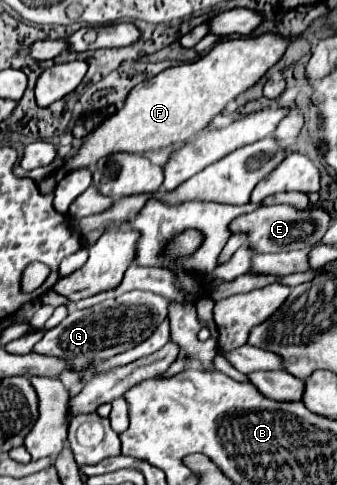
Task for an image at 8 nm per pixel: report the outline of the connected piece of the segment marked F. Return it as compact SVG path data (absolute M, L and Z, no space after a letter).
M279 33L223 39L205 57L165 69L149 81L135 85L135 89L131 89L127 95L125 107L103 121L89 137L85 137L79 153L67 159L59 175L79 167L93 167L101 157L117 151L145 153L177 141L193 139L203 127L207 127L213 115L223 111L223 107L237 95L253 87L283 57L289 41L289 37Z

